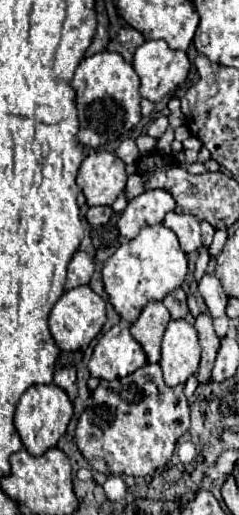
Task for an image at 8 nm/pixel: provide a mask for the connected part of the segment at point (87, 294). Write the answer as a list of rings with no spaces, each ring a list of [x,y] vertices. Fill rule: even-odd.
[[[79,286],[79,288],[65,292],[59,298],[59,302],[53,306],[53,310],[49,314],[49,328],[61,350],[75,352],[75,350],[89,346],[89,342],[101,332],[105,320],[107,320],[105,318],[105,300],[101,296],[97,296],[89,286]]]

